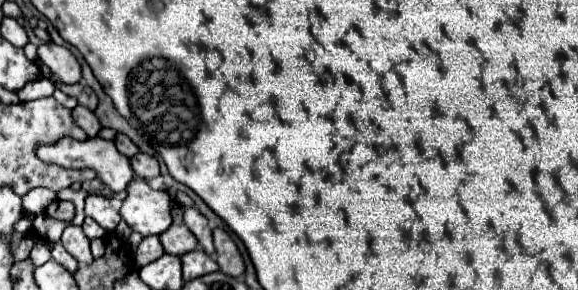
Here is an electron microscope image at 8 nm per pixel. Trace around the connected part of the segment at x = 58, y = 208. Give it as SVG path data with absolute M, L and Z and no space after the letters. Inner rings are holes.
M53 201L47 209L45 209L47 217L59 219L59 221L73 221L75 217L75 205L71 201Z

